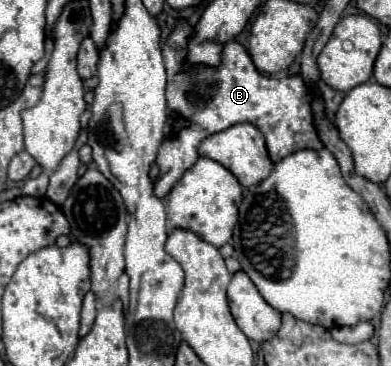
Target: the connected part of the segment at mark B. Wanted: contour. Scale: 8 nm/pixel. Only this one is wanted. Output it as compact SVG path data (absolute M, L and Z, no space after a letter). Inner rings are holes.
M183 21L177 23L175 31L163 45L163 59L167 67L167 105L169 109L189 119L189 127L179 131L175 137L163 141L157 153L159 177L153 181L155 195L163 199L171 187L183 177L183 173L197 161L199 143L237 123L253 123L263 131L267 141L267 151L271 159L277 163L283 157L291 155L299 149L321 149L315 135L315 127L311 123L311 95L305 87L301 75L283 77L283 79L269 79L261 75L251 57L247 55L245 47L237 41L229 41L223 49L223 63L219 67L187 67L185 65L185 49L187 37L191 35L191 27Z

